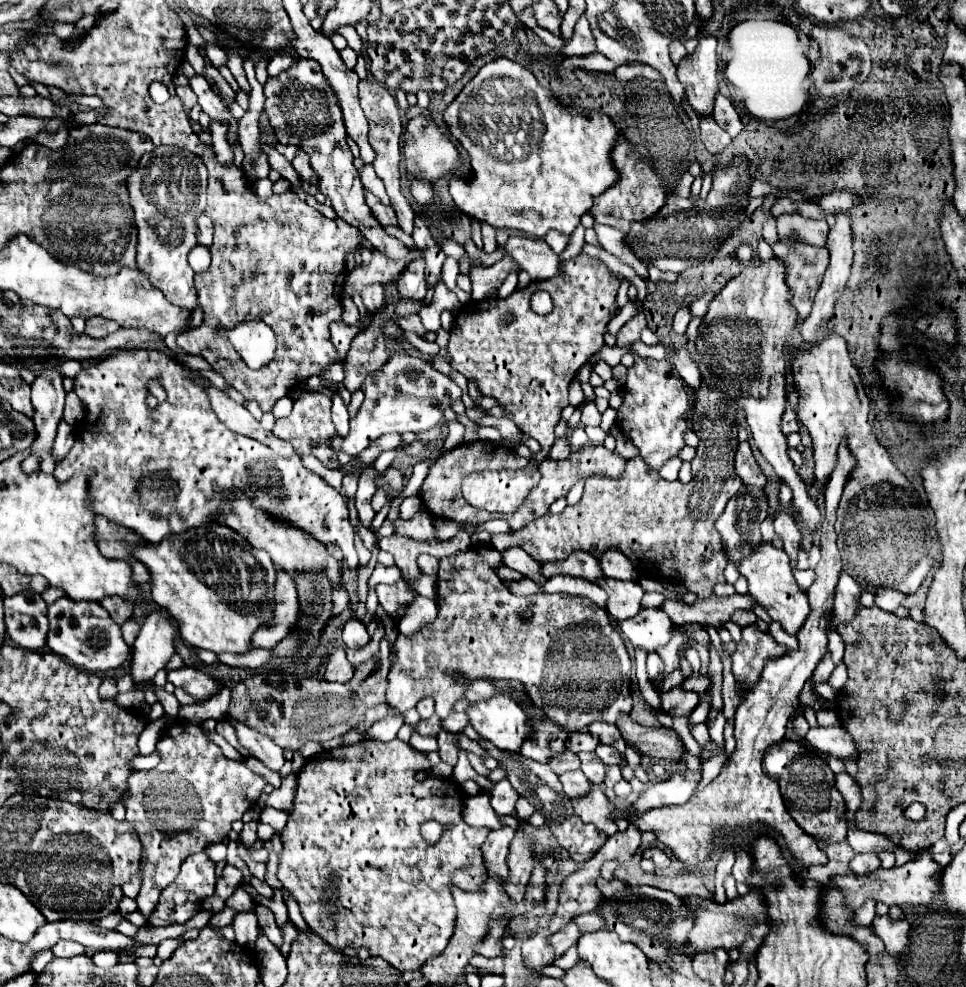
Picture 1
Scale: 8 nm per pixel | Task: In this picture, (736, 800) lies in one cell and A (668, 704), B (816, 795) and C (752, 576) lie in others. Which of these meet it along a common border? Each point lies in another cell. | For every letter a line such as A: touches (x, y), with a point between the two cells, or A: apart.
A: apart
B: touches (781, 793)
C: touches (807, 615)

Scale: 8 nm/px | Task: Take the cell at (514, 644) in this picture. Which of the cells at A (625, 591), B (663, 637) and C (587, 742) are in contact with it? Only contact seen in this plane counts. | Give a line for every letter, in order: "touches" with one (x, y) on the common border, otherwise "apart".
A: touches (609, 615)
B: touches (619, 631)
C: touches (578, 730)

